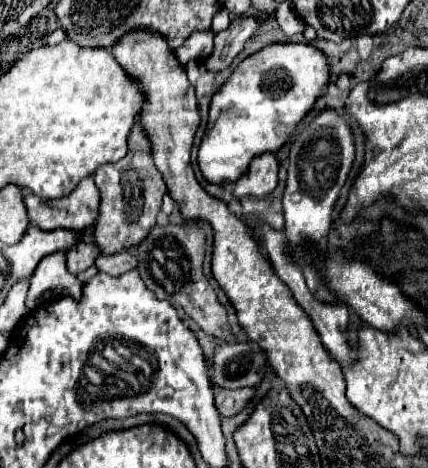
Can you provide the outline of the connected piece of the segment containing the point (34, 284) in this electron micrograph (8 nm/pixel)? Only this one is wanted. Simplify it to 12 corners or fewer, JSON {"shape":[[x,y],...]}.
{"shape":[[65,253],[43,257],[31,277],[25,307],[55,289],[75,301],[83,283],[65,267]]}

